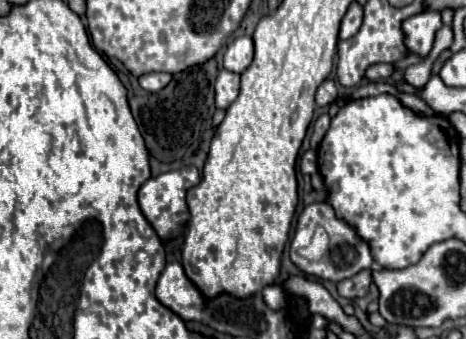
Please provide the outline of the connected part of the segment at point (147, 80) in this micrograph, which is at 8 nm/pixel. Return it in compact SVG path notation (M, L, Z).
M148 73L140 77L140 85L150 93L158 93L170 83L170 79L172 79L170 73Z

